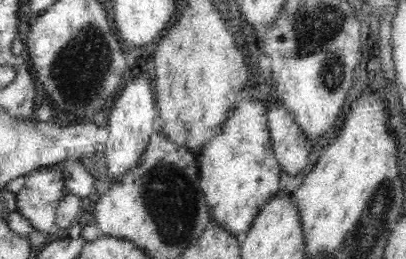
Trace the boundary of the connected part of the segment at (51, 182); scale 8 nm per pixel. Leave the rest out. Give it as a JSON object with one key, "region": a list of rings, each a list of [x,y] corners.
{"region":[[[59,164],[43,167],[27,175],[25,184],[16,193],[16,211],[37,233],[47,236],[56,229],[56,210],[66,195],[64,176]]]}

